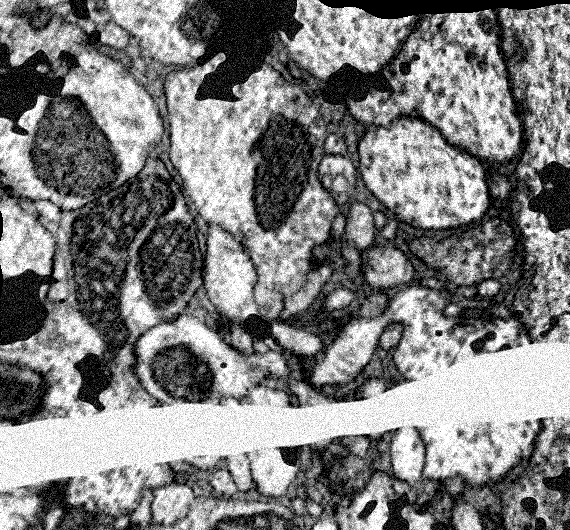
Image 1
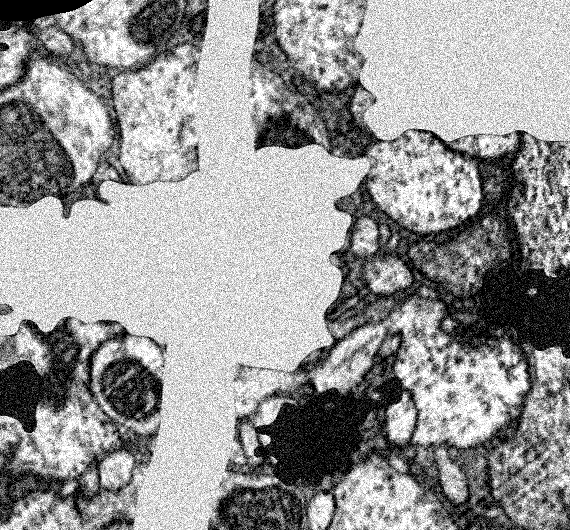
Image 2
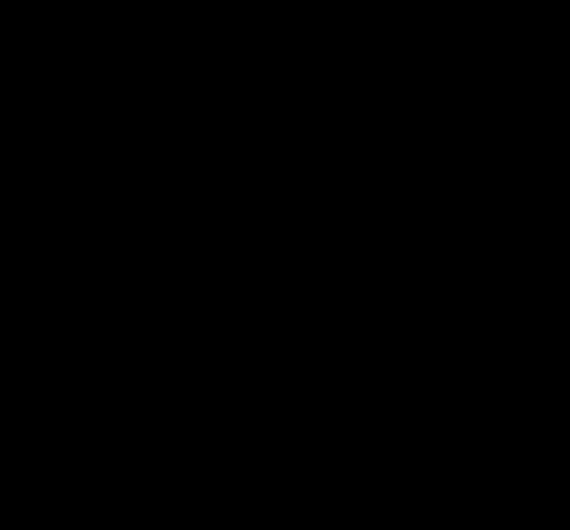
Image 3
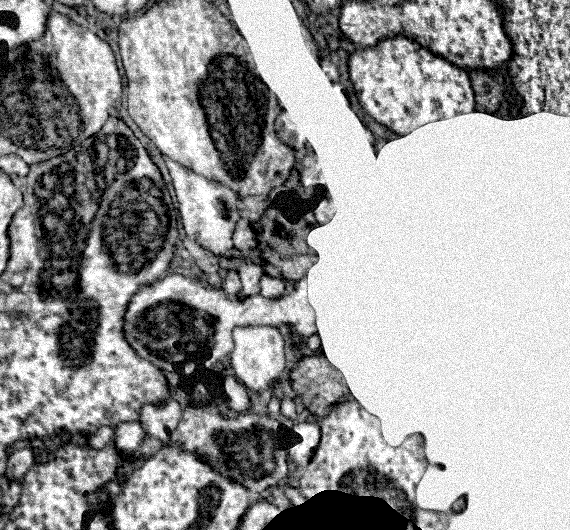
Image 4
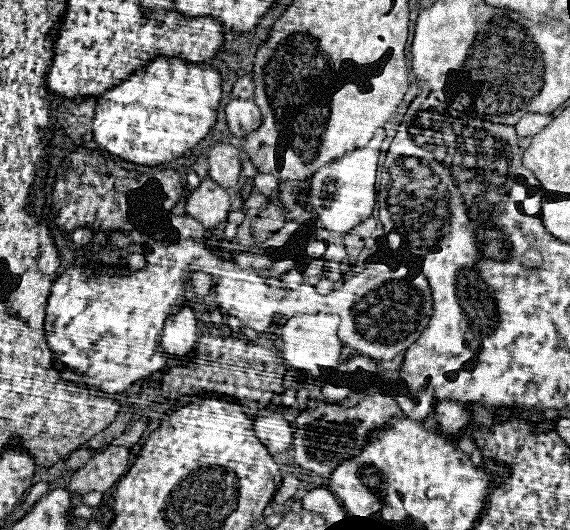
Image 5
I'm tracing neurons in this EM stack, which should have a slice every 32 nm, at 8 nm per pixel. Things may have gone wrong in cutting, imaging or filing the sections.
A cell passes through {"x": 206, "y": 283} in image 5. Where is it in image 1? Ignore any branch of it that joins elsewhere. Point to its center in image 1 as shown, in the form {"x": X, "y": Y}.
{"x": 391, "y": 336}

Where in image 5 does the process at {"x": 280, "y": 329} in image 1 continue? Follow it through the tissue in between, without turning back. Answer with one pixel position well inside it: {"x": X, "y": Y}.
{"x": 292, "y": 279}

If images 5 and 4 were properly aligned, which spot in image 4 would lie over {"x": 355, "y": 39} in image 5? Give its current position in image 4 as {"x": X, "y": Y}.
{"x": 170, "y": 63}

